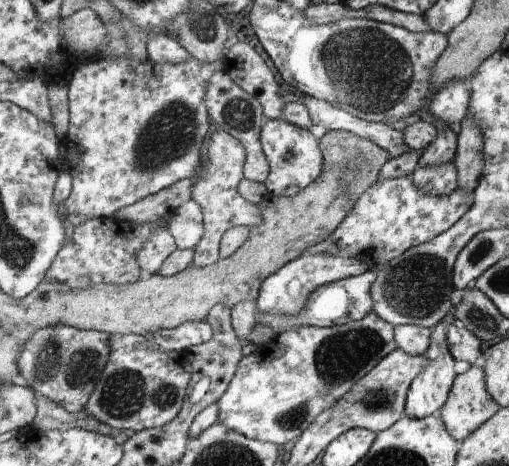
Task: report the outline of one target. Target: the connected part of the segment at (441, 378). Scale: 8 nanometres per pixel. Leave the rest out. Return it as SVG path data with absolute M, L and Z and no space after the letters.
M453 318L449 322L441 321L437 326L432 328L432 339L430 347L427 349L425 356L428 358L428 364L421 371L421 374L413 381L412 388L408 392L406 401L406 416L412 419L426 419L431 415L441 412L456 382L455 364L456 358L450 349L448 339L448 328L452 325Z

